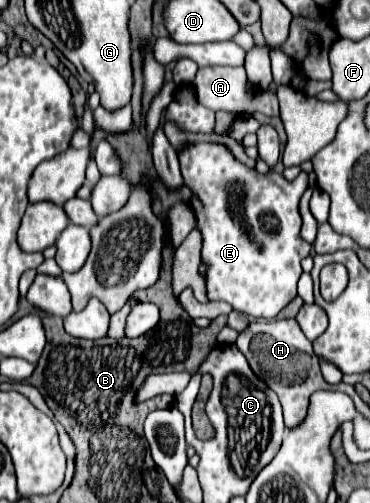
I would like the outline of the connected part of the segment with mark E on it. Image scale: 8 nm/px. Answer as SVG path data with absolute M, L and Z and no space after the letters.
M205 142L185 146L179 152L179 164L185 186L193 192L191 210L195 214L195 228L203 236L201 256L209 264L207 298L225 300L241 314L267 320L275 318L297 296L297 280L303 272L301 260L309 256L311 250L311 244L305 242L299 234L301 216L297 208L299 198L307 188L307 172L301 172L293 182L287 182L277 172L263 176L235 160L227 146Z

